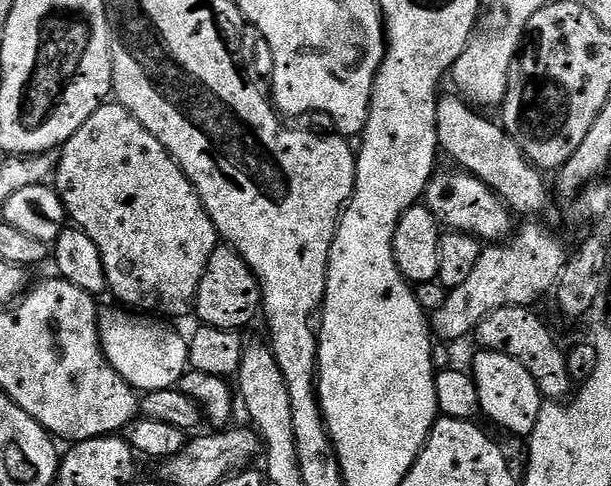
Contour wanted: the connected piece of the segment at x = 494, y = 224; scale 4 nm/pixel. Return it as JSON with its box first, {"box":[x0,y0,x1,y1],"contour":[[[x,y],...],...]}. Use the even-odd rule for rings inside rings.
{"box":[425,171,513,243],"contour":[[[454,171],[443,173],[431,178],[427,184],[425,204],[439,220],[440,226],[456,233],[470,233],[483,243],[502,243],[513,232],[513,214],[494,191],[481,179],[469,173]],[[443,173],[443,174],[442,174]]]}

